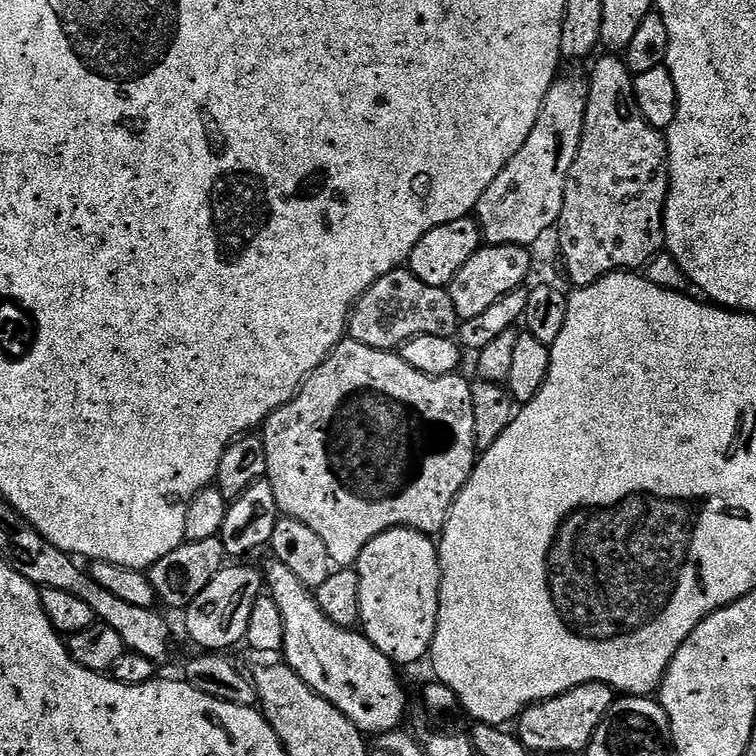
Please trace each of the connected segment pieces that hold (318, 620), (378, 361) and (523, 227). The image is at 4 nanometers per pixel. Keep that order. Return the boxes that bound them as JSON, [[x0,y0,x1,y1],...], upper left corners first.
[[263,559,408,737],[262,338,478,569],[474,75,589,246]]

